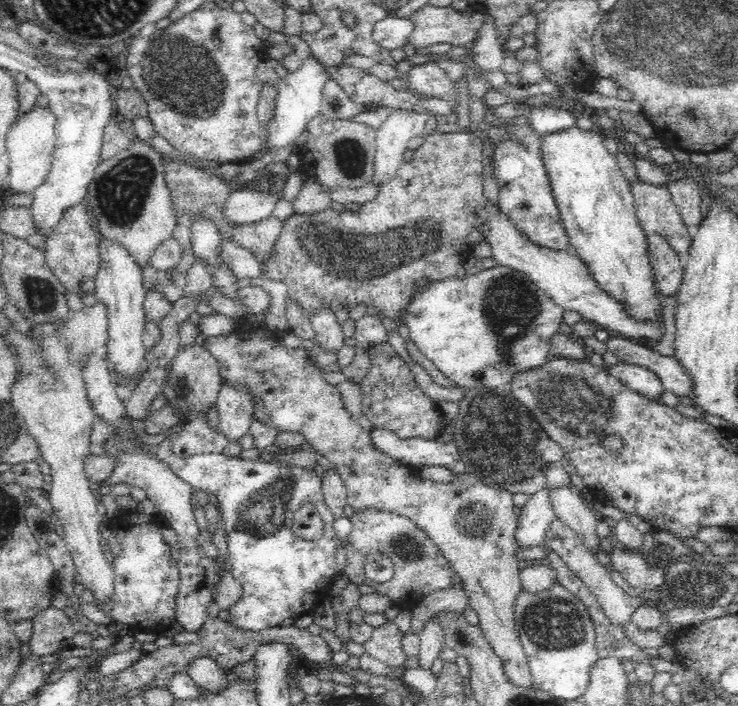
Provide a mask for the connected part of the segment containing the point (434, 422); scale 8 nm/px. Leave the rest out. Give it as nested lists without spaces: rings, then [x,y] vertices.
[[[388,344],[367,350],[369,370],[359,383],[363,392],[362,410],[375,429],[385,429],[402,441],[412,438],[433,439],[442,433],[443,418],[434,400],[420,389],[410,366]]]

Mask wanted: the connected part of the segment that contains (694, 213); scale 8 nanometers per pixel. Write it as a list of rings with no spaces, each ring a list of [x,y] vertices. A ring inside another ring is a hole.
[[[687,173],[679,180],[670,180],[666,189],[682,217],[683,224],[695,230],[701,221],[701,186]]]

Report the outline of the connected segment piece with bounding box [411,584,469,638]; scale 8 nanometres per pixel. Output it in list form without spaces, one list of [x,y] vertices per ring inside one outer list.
[[[463,584],[453,585],[449,589],[429,594],[422,598],[420,603],[411,610],[411,634],[416,637],[426,622],[432,619],[438,612],[455,612],[463,614],[467,607],[469,598],[467,597]]]

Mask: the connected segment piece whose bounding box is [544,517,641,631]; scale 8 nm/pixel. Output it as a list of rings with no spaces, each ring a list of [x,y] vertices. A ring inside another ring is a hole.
[[[556,517],[548,527],[544,542],[548,549],[558,553],[562,560],[568,565],[569,570],[576,574],[596,596],[601,604],[604,614],[622,631],[632,621],[632,612],[641,604],[640,599],[634,599],[627,595],[621,587],[618,587],[606,571],[604,565],[598,562],[595,555],[585,549],[584,541],[563,520]]]

